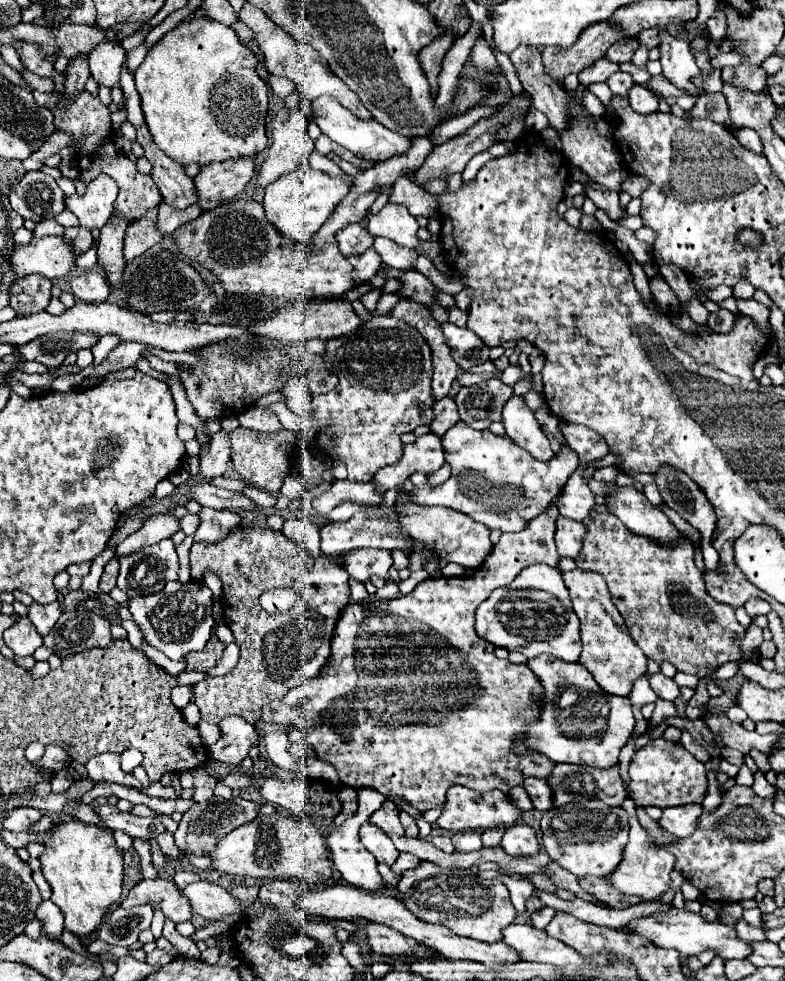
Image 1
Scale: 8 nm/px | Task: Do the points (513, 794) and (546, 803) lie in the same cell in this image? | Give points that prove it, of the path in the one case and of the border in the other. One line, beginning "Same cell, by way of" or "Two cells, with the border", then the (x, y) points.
Two cells, with the border (521, 785), (522, 787), (524, 787), (524, 789), (526, 789), (526, 793), (528, 793), (528, 797), (530, 797), (532, 805), (534, 805), (534, 809)

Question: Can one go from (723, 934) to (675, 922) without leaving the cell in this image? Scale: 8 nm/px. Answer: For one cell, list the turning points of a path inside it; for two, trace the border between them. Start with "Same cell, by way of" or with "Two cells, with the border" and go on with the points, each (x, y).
Same cell, by way of (698, 927)

